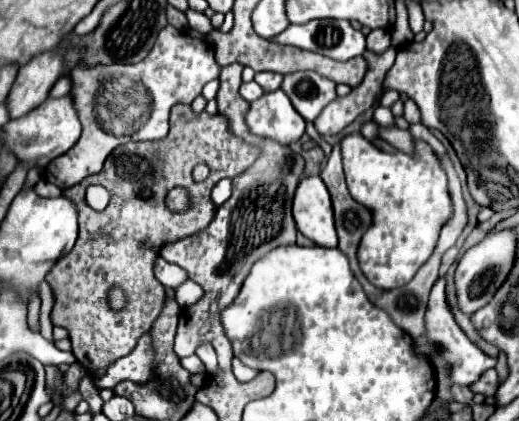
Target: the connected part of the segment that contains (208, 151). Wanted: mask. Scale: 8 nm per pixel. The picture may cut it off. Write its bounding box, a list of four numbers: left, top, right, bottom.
[47,104,259,374]

